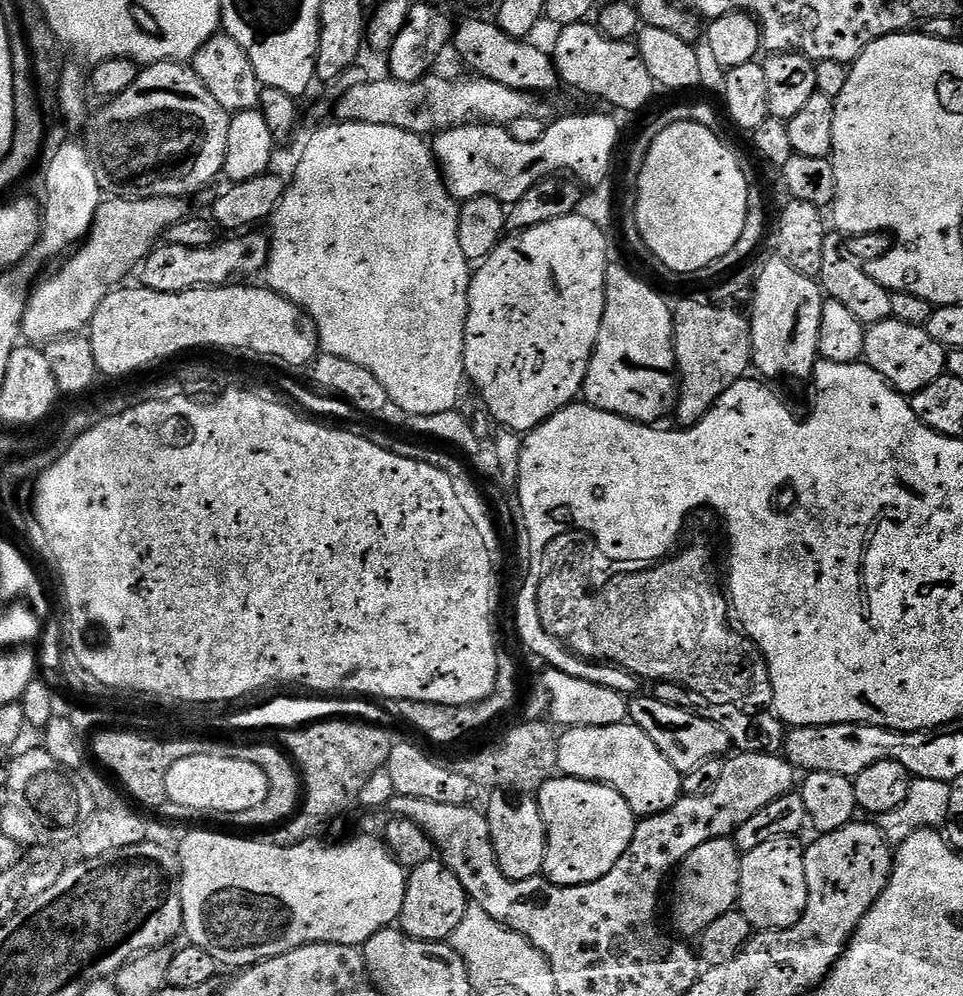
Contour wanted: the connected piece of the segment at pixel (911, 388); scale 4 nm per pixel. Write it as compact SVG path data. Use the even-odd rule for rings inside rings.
M883 320L869 324L864 329L863 363L868 364L897 392L911 394L930 386L934 378L945 375L946 350L934 338L930 338L927 327L910 326L901 320Z

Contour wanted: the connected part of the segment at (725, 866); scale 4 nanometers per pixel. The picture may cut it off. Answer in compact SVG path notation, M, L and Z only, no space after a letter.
M721 838L698 846L698 850L691 852L691 854L680 863L679 869L674 876L676 889L672 892L672 920L676 923L677 929L675 928L675 931L679 933L681 937L699 937L700 933L706 930L706 926L710 926L710 922L715 922L716 919L722 918L722 914L733 911L733 909L737 907L740 898L741 855L731 839Z

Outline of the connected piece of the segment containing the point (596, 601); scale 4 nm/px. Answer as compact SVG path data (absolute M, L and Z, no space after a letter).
M707 500L689 506L688 513L682 518L680 535L686 540L688 536L688 545L684 549L681 547L675 554L653 563L648 572L624 576L608 584L608 588L592 596L592 600L585 598L580 604L572 604L568 616L560 616L552 628L556 628L564 640L570 641L572 648L580 648L580 657L585 661L611 662L641 681L665 680L668 684L681 684L694 695L701 696L708 706L733 704L749 710L767 709L772 704L768 659L734 623L730 600L722 587L721 566L728 565L728 552L722 544L720 508Z

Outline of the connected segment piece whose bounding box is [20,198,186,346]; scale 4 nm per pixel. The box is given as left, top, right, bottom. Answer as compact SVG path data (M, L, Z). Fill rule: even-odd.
M174 198L105 199L96 212L92 229L75 249L77 252L41 288L31 289L20 323L23 339L29 345L43 346L57 336L83 333L91 325L98 306L108 293L127 281L124 279L128 271L143 261L167 233L168 227L185 219L184 204L183 199Z

